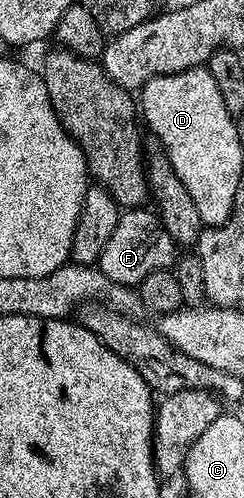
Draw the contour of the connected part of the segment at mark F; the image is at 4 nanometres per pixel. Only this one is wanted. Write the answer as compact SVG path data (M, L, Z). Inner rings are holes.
M127 209L120 214L117 229L113 229L113 237L109 237L105 244L97 266L111 283L135 289L145 277L149 277L149 273L168 270L176 258L177 244L163 228L158 214L151 209Z

